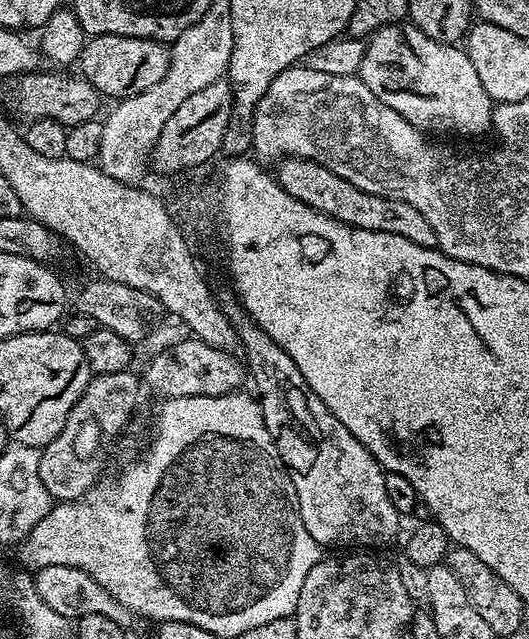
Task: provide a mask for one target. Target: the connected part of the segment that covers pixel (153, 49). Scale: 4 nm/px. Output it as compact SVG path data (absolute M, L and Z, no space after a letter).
M93 34L84 41L77 59L78 73L97 88L104 99L132 98L145 88L153 88L169 72L170 49L152 38L134 38L116 34Z

